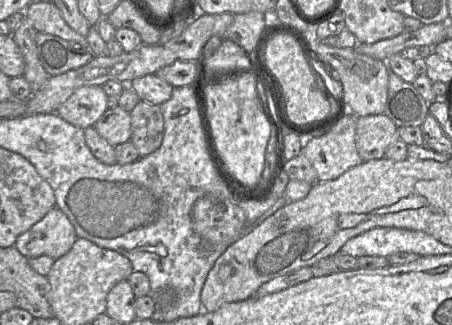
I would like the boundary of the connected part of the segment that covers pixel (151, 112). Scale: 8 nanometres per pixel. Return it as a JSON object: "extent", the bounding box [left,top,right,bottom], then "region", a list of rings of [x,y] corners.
{"extent":[130,100,164,157],"region":[[[140,100],[130,113],[131,139],[140,157],[156,151],[162,144],[164,120],[160,105]]]}

